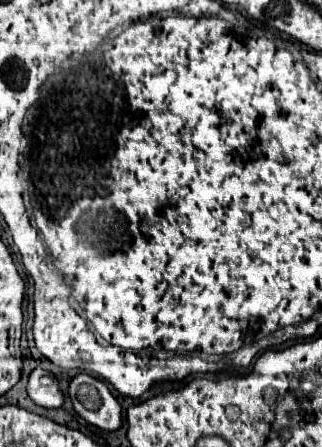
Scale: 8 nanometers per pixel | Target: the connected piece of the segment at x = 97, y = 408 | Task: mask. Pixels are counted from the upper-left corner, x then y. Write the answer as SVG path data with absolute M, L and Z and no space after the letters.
M79 373L71 379L67 395L75 413L87 423L105 431L115 431L121 427L121 405L101 379Z

